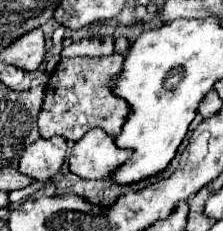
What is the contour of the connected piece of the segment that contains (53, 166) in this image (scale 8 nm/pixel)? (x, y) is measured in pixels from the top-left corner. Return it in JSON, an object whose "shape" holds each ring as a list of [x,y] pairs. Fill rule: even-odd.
{"shape":[[[50,137],[38,139],[36,143],[28,145],[20,157],[20,173],[38,179],[38,181],[52,181],[52,177],[60,171],[66,157],[66,139],[64,137]]]}

